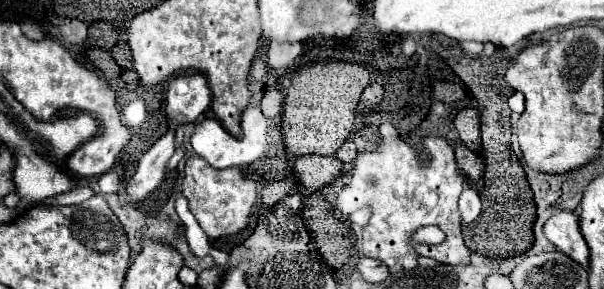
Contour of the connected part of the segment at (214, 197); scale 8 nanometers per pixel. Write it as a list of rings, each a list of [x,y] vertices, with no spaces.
[[[192,155],[186,161],[186,169],[184,169],[186,177],[184,177],[182,189],[188,199],[188,207],[192,215],[196,217],[196,221],[200,223],[200,227],[210,239],[238,233],[248,223],[248,215],[252,205],[256,203],[258,191],[256,191],[256,181],[252,179],[238,181],[238,171],[240,171],[238,167],[214,169],[198,155]]]

